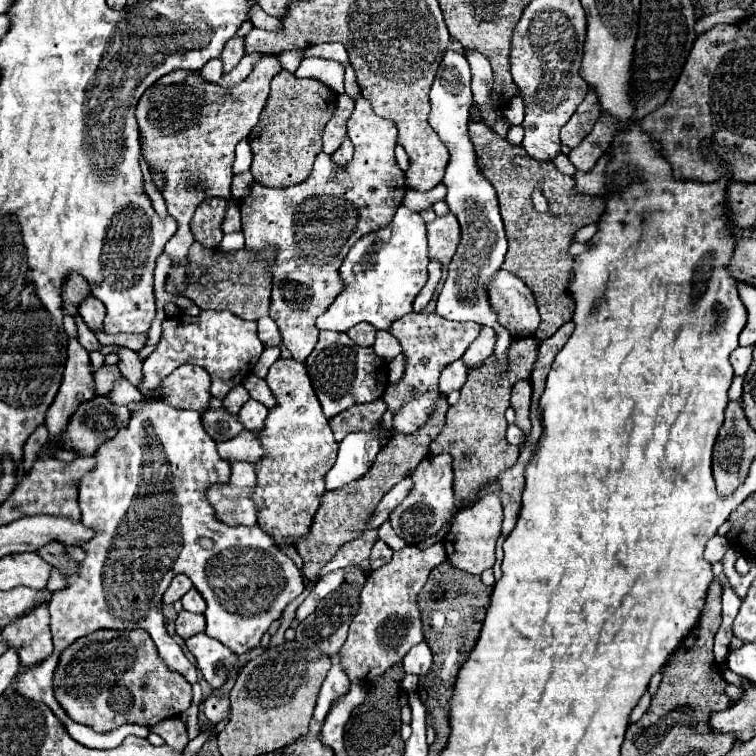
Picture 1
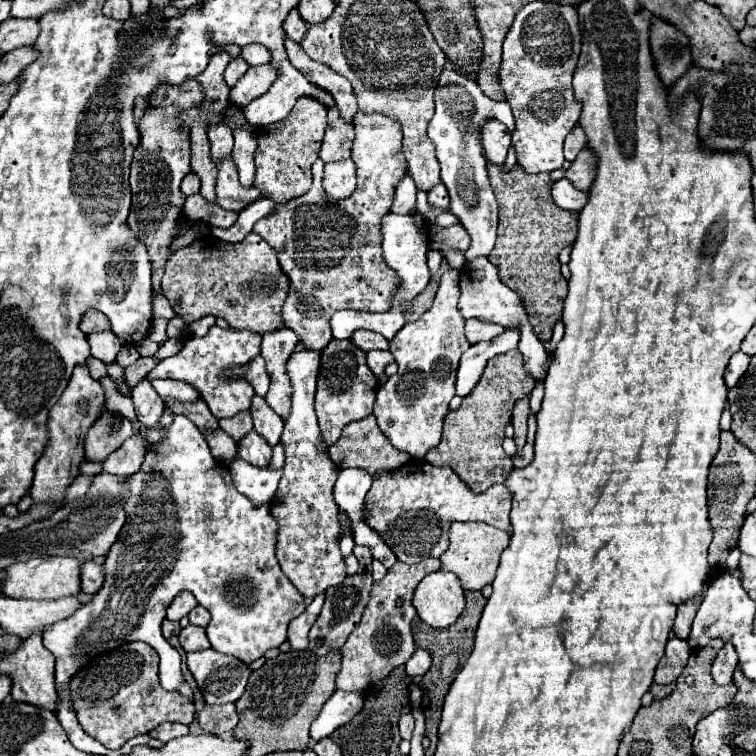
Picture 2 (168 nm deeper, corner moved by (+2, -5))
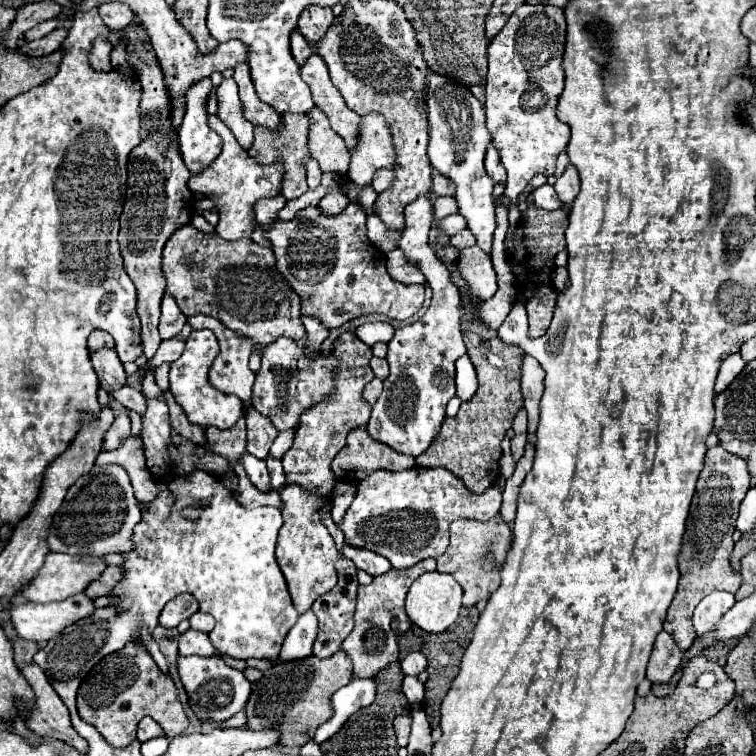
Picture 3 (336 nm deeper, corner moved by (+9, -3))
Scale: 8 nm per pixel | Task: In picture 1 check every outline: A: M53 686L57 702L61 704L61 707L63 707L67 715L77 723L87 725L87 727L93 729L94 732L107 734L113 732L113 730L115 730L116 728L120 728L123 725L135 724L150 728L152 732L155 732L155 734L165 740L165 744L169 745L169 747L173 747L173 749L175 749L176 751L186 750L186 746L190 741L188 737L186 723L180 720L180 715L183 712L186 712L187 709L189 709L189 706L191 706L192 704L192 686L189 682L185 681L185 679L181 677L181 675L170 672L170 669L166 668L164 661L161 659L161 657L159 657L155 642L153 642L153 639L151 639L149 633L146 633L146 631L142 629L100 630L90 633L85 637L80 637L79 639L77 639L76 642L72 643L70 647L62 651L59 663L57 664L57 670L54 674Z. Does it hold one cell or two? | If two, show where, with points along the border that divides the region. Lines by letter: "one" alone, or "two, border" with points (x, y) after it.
A: two, border (179, 716), (163, 718), (150, 728)

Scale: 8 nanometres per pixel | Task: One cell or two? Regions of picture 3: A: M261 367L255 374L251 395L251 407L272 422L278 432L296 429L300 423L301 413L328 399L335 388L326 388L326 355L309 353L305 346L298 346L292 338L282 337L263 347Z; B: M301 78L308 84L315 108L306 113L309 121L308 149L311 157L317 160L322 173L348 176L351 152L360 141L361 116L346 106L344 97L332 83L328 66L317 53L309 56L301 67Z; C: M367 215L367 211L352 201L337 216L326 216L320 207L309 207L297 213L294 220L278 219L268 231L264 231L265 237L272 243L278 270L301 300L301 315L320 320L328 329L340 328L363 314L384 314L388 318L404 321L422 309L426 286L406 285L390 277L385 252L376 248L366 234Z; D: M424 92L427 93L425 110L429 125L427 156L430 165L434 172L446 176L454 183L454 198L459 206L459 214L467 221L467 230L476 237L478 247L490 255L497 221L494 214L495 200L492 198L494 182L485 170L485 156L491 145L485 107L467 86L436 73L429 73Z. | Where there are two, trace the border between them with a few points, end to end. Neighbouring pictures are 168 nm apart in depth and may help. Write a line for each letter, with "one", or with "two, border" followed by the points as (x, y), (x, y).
A: one
B: two, border (315, 107), (327, 117), (329, 125), (340, 136), (344, 146), (350, 153)
C: one
D: one

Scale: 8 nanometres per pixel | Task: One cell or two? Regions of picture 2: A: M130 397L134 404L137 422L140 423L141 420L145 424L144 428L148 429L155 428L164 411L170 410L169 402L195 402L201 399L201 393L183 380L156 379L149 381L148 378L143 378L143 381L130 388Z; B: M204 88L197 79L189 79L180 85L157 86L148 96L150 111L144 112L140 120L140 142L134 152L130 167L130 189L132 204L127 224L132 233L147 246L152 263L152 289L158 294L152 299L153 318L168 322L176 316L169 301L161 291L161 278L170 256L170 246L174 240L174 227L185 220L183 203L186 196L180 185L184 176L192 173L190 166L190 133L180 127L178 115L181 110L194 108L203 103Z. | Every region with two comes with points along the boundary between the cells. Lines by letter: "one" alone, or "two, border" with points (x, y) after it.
A: two, border (151, 381), (150, 384), (163, 402), (164, 410)
B: one

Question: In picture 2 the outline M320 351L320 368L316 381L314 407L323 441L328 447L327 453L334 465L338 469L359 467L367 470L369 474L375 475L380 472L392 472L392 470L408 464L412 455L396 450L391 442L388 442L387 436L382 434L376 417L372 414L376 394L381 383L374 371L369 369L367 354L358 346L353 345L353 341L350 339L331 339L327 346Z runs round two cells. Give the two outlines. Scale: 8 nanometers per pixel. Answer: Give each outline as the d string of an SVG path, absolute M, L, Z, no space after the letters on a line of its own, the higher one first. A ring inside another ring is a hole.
M331 339L320 351L314 407L323 441L331 447L338 441L345 425L372 414L381 383L374 371L369 369L367 354L353 345L350 339Z
M373 414L345 425L338 441L328 447L327 453L338 469L359 467L367 470L371 475L380 474L380 472L392 472L392 470L408 464L412 459L412 455L396 450L391 442L388 442L387 436L382 434Z

